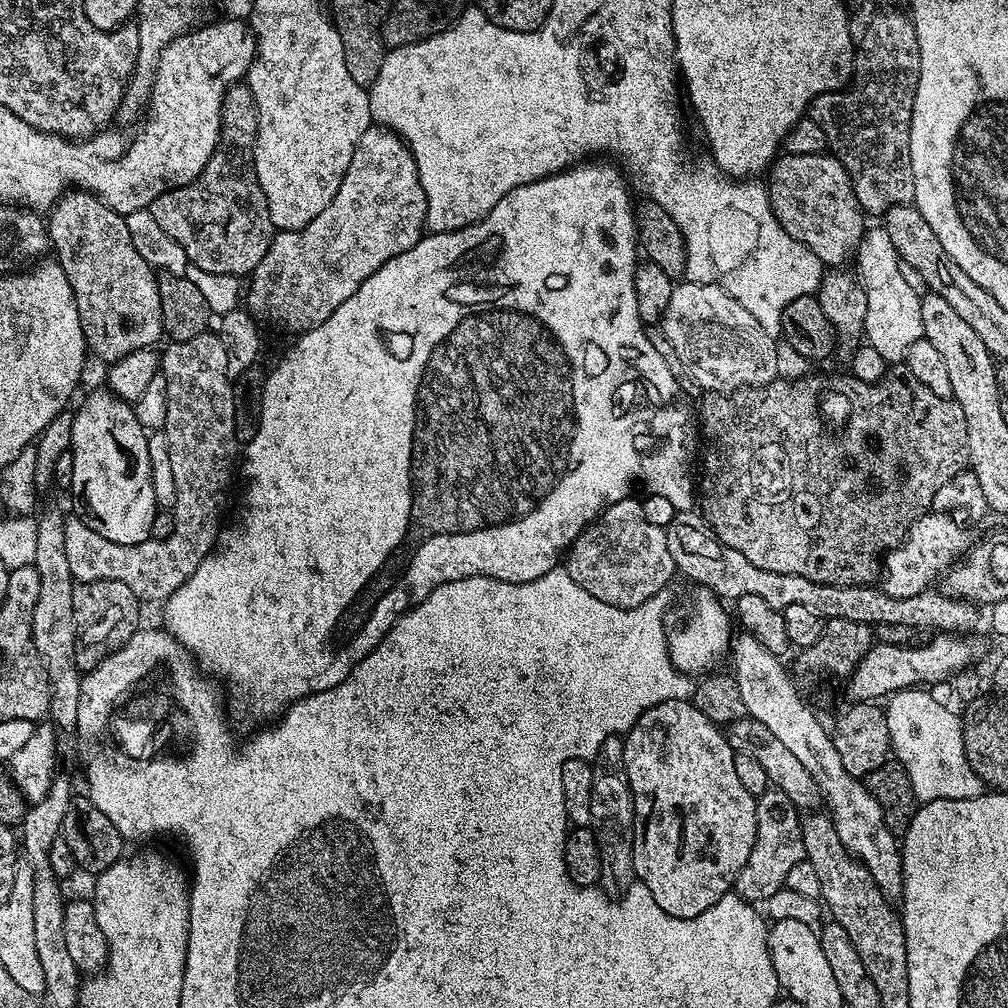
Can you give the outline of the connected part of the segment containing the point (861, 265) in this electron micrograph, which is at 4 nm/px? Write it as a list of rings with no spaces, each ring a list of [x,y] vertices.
[[[882,226],[872,227],[865,233],[856,252],[856,266],[866,294],[865,339],[869,347],[878,350],[888,364],[901,363],[914,342],[923,339],[919,291],[906,278],[902,261],[894,248],[890,234]]]

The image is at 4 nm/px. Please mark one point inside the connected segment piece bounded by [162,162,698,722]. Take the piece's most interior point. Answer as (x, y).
(480, 399)

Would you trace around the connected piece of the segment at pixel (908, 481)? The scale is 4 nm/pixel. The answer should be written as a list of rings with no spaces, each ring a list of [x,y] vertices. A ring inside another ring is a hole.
[[[892,366],[885,371],[884,376],[877,384],[867,384],[862,382],[856,376],[845,374],[845,376],[815,376],[809,374],[801,378],[801,380],[782,380],[774,379],[768,384],[763,384],[757,388],[737,388],[735,392],[727,394],[722,392],[708,392],[700,400],[700,422],[704,426],[704,436],[702,432],[702,448],[704,444],[704,473],[698,476],[698,508],[702,513],[706,523],[712,527],[712,533],[721,540],[726,546],[730,546],[730,550],[738,550],[738,554],[743,554],[749,562],[754,562],[754,566],[758,566],[762,570],[774,570],[778,574],[798,574],[802,578],[810,578],[810,582],[818,582],[819,584],[867,584],[871,585],[872,580],[877,579],[878,573],[881,571],[881,557],[892,551],[893,548],[900,545],[900,541],[904,539],[908,533],[908,527],[914,523],[919,516],[925,515],[931,509],[934,502],[934,494],[938,494],[938,490],[945,482],[950,482],[950,478],[954,478],[954,474],[965,471],[969,467],[968,463],[968,443],[966,442],[966,414],[962,414],[962,406],[958,406],[958,402],[953,399],[940,398],[934,394],[929,387],[924,386],[905,366]]]

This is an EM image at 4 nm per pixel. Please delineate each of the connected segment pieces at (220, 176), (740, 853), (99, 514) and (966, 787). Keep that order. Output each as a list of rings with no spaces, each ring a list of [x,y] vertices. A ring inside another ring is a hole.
[[[237,82],[228,87],[222,102],[220,115],[220,141],[216,144],[214,154],[210,154],[210,162],[198,174],[192,183],[181,188],[171,188],[154,198],[150,211],[154,214],[158,226],[186,250],[189,264],[198,266],[198,270],[206,270],[210,274],[226,274],[237,278],[247,277],[266,258],[266,250],[270,250],[272,237],[277,228],[270,218],[270,206],[266,206],[266,194],[262,194],[262,186],[258,182],[256,173],[256,135],[258,134],[258,114],[254,94],[248,89],[247,83]]]
[[[667,700],[658,706],[654,706],[649,712],[644,713],[642,723],[637,722],[628,729],[623,741],[622,763],[624,763],[624,772],[628,775],[626,784],[632,789],[632,801],[636,807],[636,824],[634,826],[634,838],[632,839],[636,879],[641,885],[644,883],[648,887],[647,895],[658,904],[663,912],[679,920],[689,920],[706,910],[710,910],[710,906],[714,906],[714,902],[718,902],[733,891],[738,874],[746,866],[746,862],[750,858],[750,850],[756,841],[757,797],[752,796],[750,790],[746,790],[746,786],[742,786],[742,782],[738,782],[738,773],[734,770],[736,752],[729,744],[727,735],[706,714],[702,714],[702,711],[696,708],[692,700]]]
[[[110,390],[103,391],[90,393],[72,420],[70,451],[74,458],[74,478],[70,495],[80,503],[79,511],[90,530],[102,534],[102,538],[110,538],[110,542],[140,544],[151,537],[154,514],[158,511],[154,482],[150,478],[148,432],[142,422],[138,422],[136,409],[129,401],[115,396]]]
[[[920,686],[902,688],[899,692],[892,693],[891,696],[887,697],[885,704],[888,705],[883,705],[882,711],[886,718],[891,755],[906,770],[906,774],[910,778],[910,786],[920,804],[929,804],[935,800],[965,800],[981,795],[985,791],[984,781],[972,769],[966,758],[964,739],[960,729],[961,717],[957,713],[955,716],[955,711],[951,707],[948,708],[935,703],[934,699],[931,698],[931,691]]]

